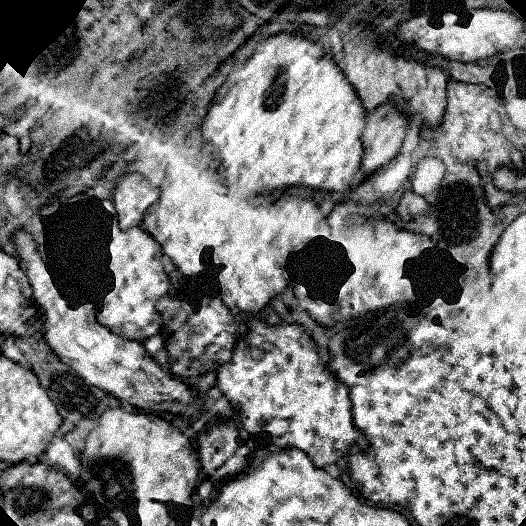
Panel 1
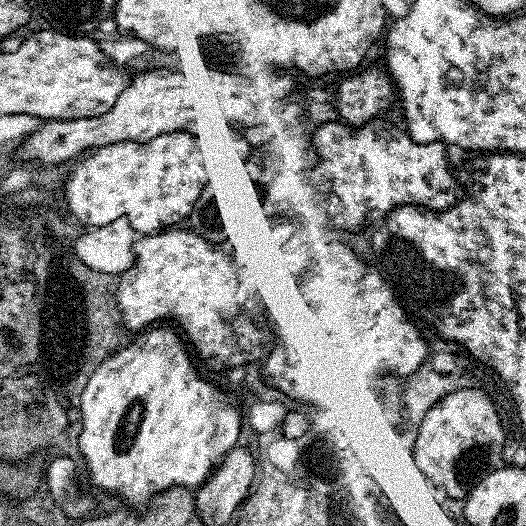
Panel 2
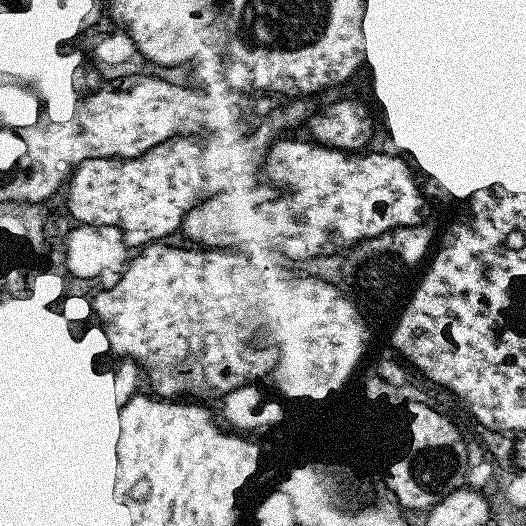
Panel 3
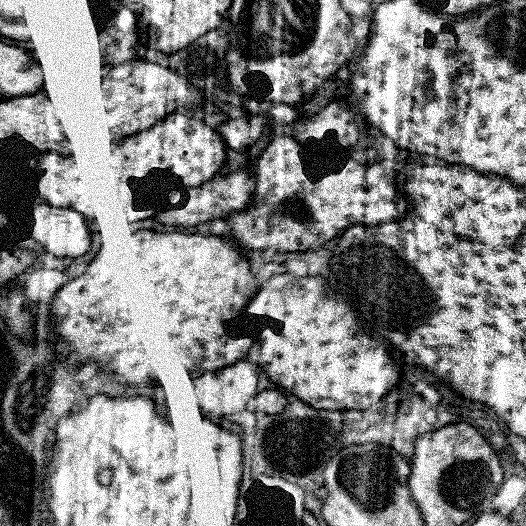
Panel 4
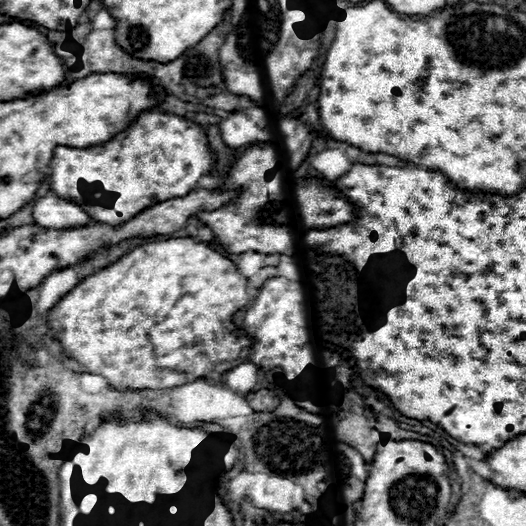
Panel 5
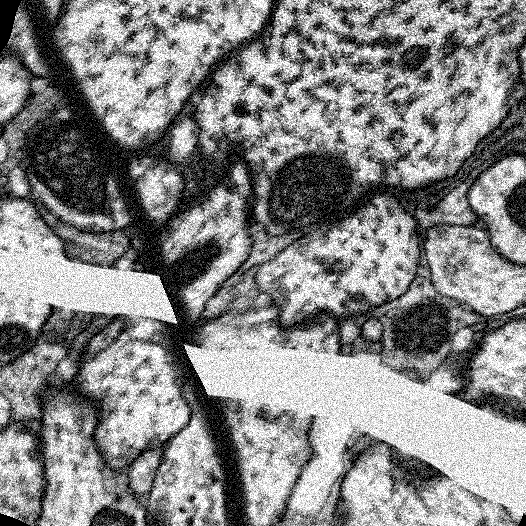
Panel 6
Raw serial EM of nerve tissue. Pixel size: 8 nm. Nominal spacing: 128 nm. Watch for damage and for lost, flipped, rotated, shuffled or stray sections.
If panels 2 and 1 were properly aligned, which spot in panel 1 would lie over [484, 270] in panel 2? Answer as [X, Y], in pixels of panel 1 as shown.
[422, 381]

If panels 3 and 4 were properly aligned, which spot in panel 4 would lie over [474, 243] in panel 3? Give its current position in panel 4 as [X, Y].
[508, 262]

